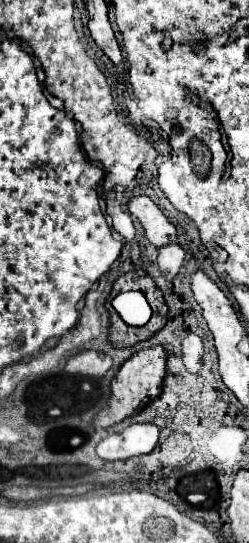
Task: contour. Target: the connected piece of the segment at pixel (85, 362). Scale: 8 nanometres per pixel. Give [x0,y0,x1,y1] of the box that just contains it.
[65,351,113,377]

